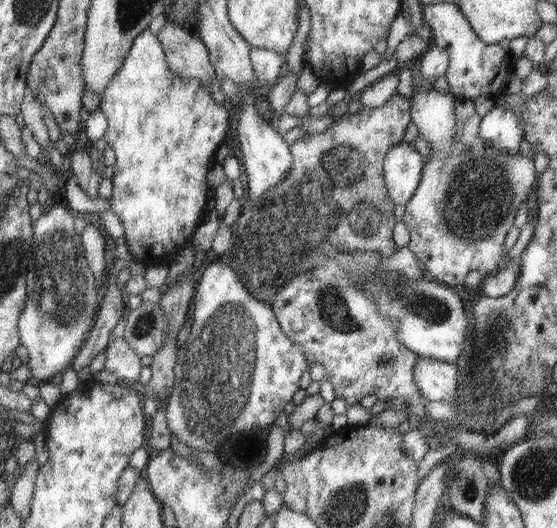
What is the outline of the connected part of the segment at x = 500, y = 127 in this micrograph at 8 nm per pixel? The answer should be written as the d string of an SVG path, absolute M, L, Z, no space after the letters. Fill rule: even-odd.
M505 93L495 96L496 105L481 117L479 136L491 144L491 148L510 154L519 153L521 128L513 108L505 104Z

